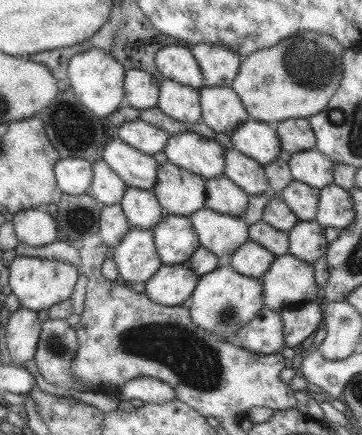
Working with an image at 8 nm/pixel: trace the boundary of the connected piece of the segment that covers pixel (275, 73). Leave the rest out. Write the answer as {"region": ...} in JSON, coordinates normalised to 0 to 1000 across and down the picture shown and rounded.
{"region":[[[831,76],[754,108],[677,129],[635,205],[660,223],[693,276],[757,285],[798,271],[856,271],[892,255],[948,172],[948,110],[914,85]]]}

